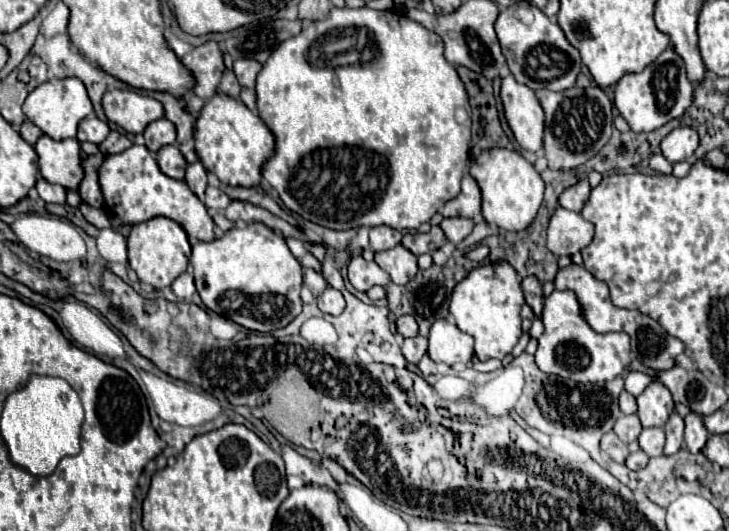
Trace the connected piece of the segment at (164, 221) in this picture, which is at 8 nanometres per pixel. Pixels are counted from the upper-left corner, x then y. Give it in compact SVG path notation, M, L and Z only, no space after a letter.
M156 216L156 218L150 218L146 222L132 226L132 232L128 236L130 268L136 272L140 282L152 284L158 290L168 288L174 282L174 278L186 272L188 254L190 254L190 242L184 228L178 222L164 216Z

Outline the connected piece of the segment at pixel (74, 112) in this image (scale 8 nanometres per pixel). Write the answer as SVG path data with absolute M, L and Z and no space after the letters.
M64 78L64 80L52 80L52 82L40 84L36 90L32 90L28 94L22 110L32 124L36 124L46 136L50 136L54 140L76 138L80 120L84 120L86 116L90 116L94 112L86 86L78 78Z

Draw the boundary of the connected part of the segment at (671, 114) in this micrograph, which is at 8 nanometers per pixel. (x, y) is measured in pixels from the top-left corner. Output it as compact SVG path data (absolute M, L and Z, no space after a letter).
M668 46L656 62L646 66L640 74L626 74L616 84L614 104L624 120L630 124L634 132L652 132L666 122L680 118L694 102L694 86L686 76L686 64L676 54L672 46Z

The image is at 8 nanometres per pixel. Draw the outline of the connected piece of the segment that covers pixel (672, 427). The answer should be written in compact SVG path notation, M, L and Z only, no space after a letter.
M672 414L672 418L664 426L666 430L666 448L664 454L676 454L684 446L684 420L680 414Z

